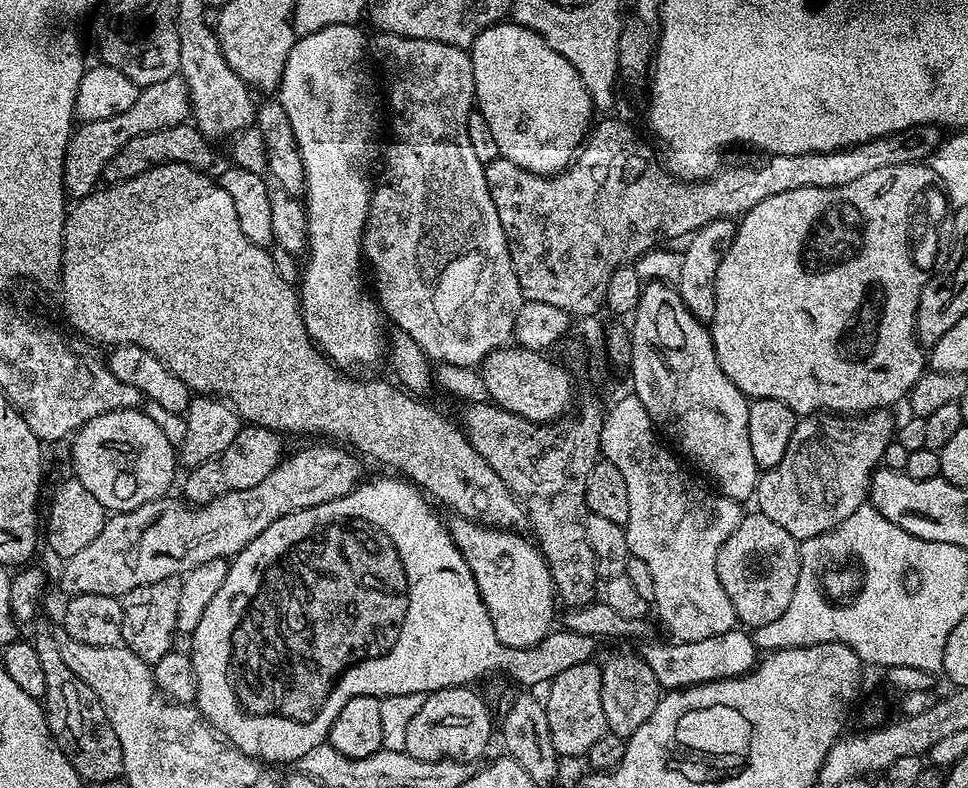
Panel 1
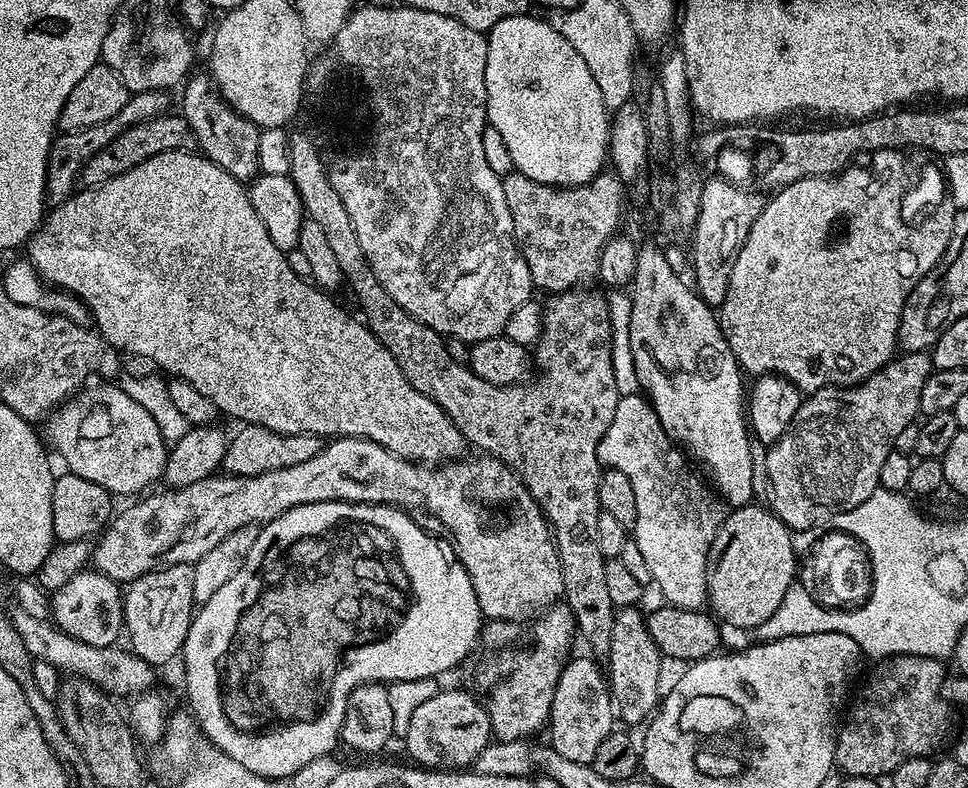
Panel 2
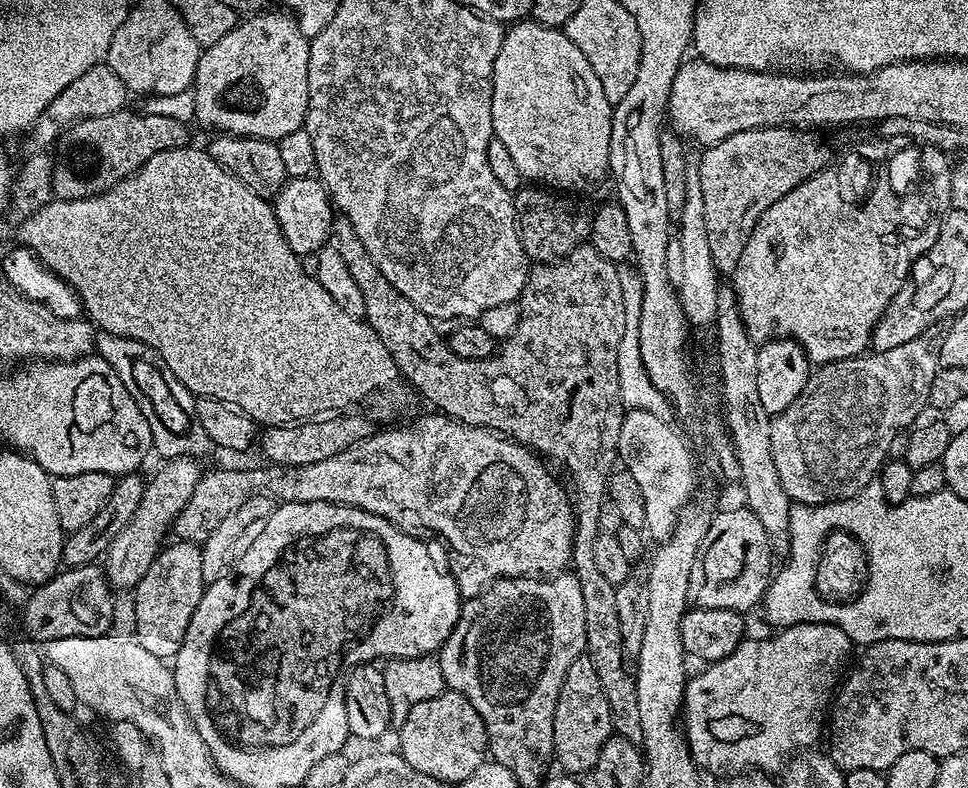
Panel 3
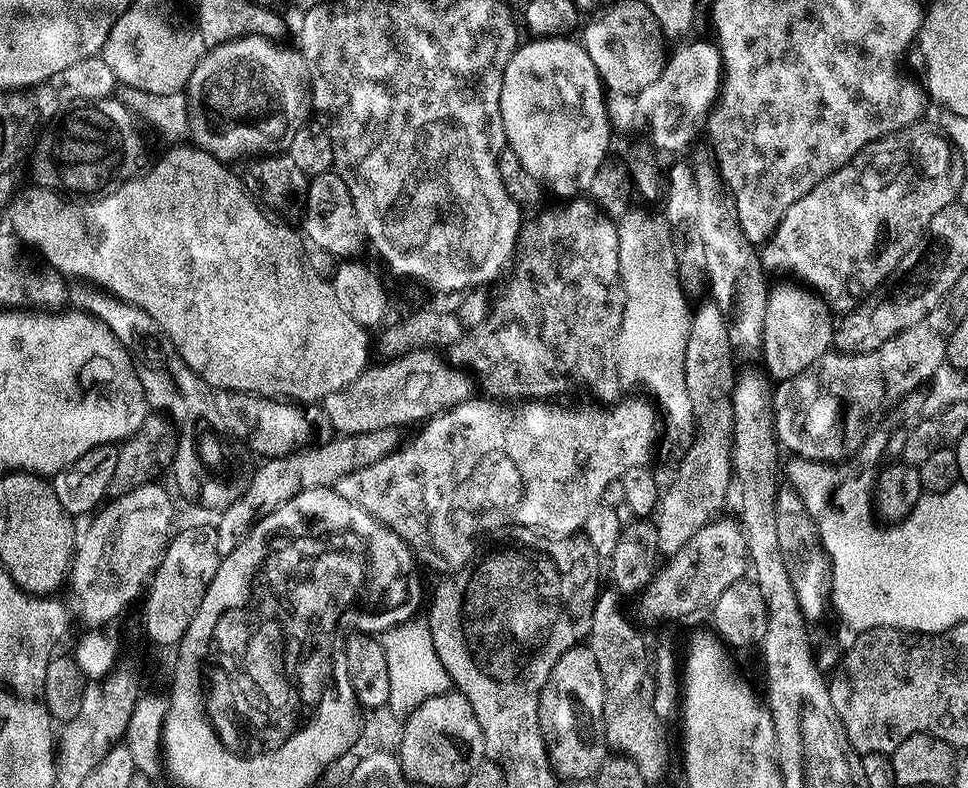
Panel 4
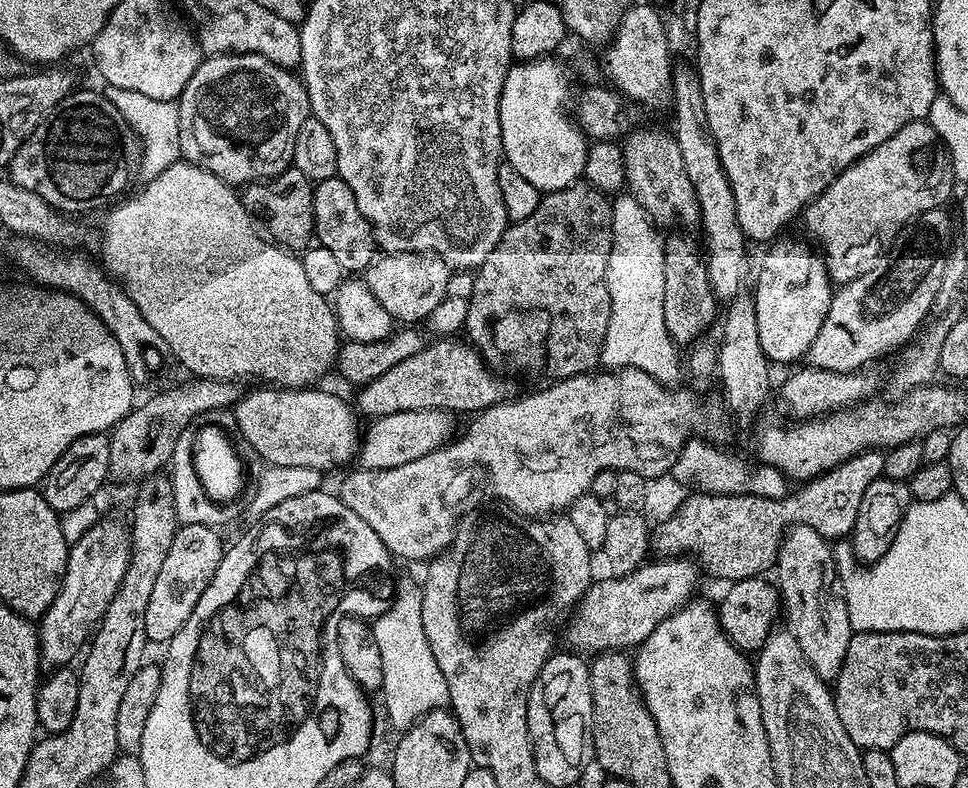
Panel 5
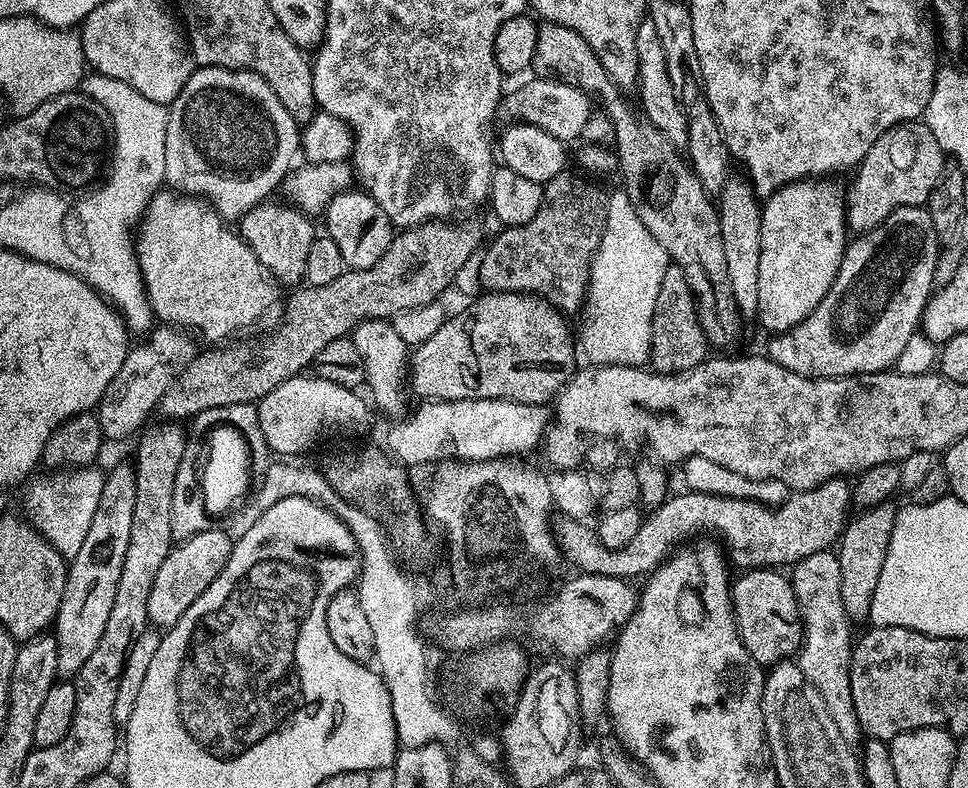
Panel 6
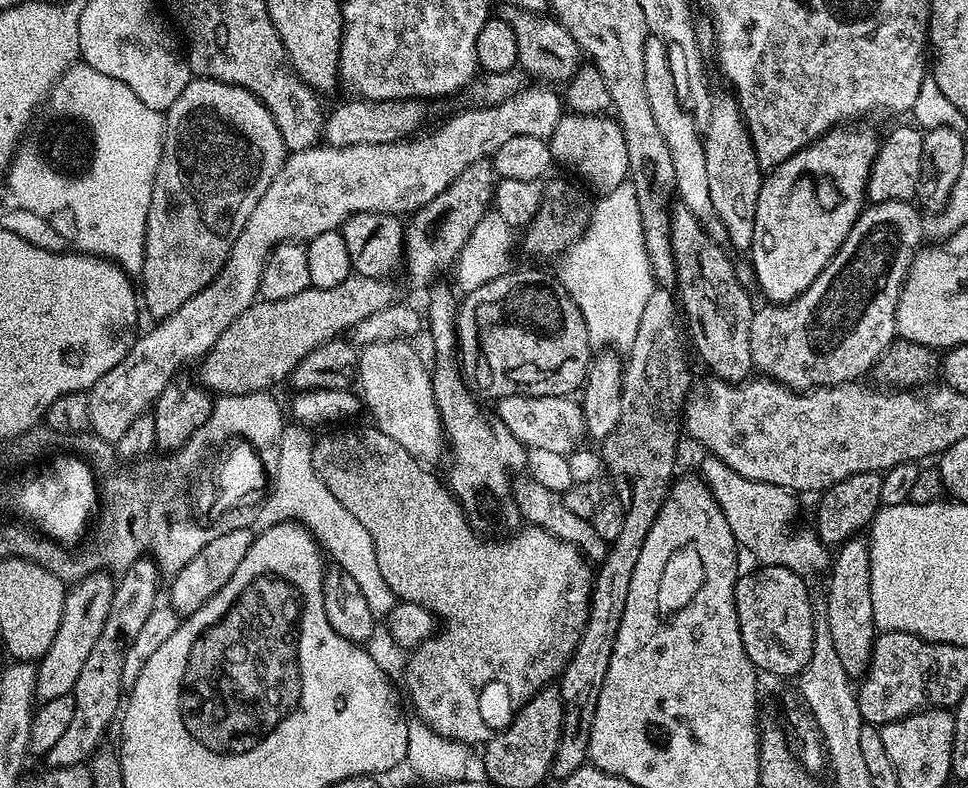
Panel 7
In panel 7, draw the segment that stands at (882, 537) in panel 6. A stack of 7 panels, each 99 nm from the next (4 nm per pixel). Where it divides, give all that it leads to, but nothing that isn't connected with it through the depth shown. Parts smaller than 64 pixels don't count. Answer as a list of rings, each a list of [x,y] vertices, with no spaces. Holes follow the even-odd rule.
[[[853,538],[835,549],[828,580],[828,615],[826,621],[839,661],[851,678],[863,677],[868,671],[872,647],[878,635],[874,622],[874,598],[870,598],[870,550],[864,538]]]

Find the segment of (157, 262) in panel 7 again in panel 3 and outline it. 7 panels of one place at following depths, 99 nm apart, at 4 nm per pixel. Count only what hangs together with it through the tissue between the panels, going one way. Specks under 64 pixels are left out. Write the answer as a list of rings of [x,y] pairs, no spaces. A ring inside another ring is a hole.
[[[260,10],[244,18],[249,20],[241,19],[234,26],[234,30],[226,34],[226,38],[218,38],[214,46],[201,51],[192,88],[197,125],[213,128],[211,131],[216,134],[253,136],[259,140],[277,142],[286,138],[286,134],[294,134],[294,130],[303,128],[308,109],[310,40],[302,34],[295,16],[284,10],[268,11]]]

